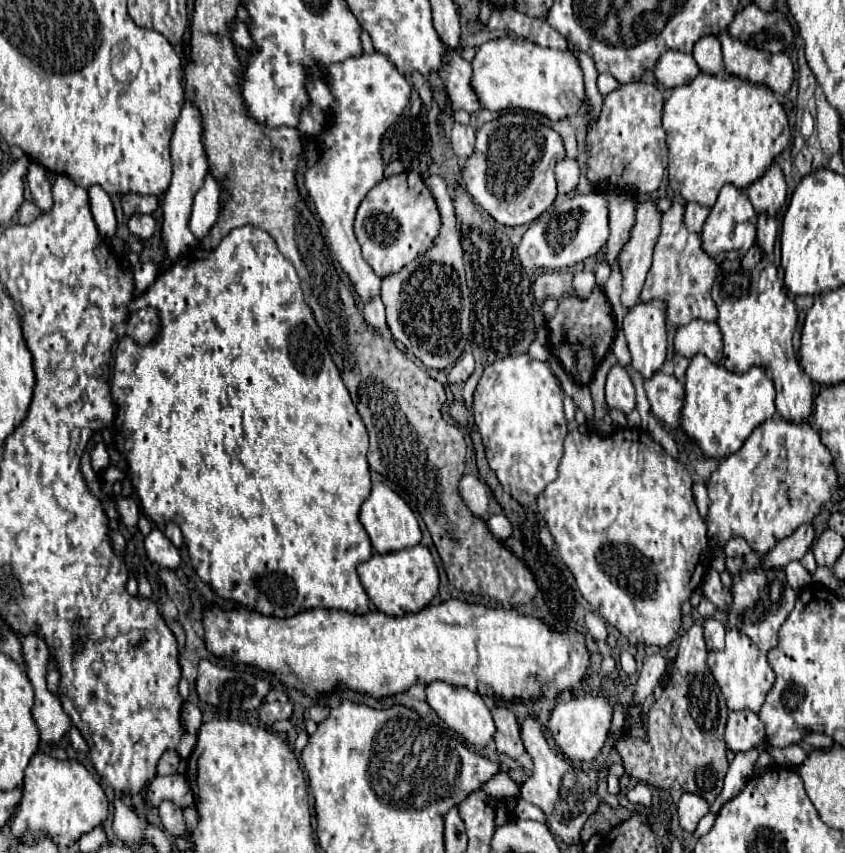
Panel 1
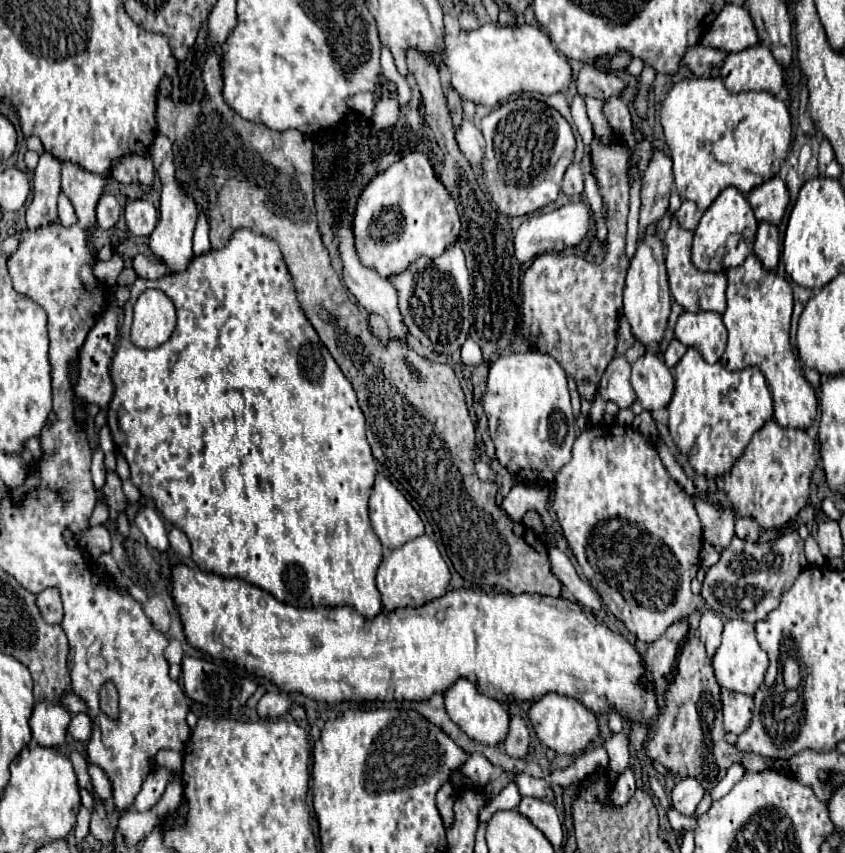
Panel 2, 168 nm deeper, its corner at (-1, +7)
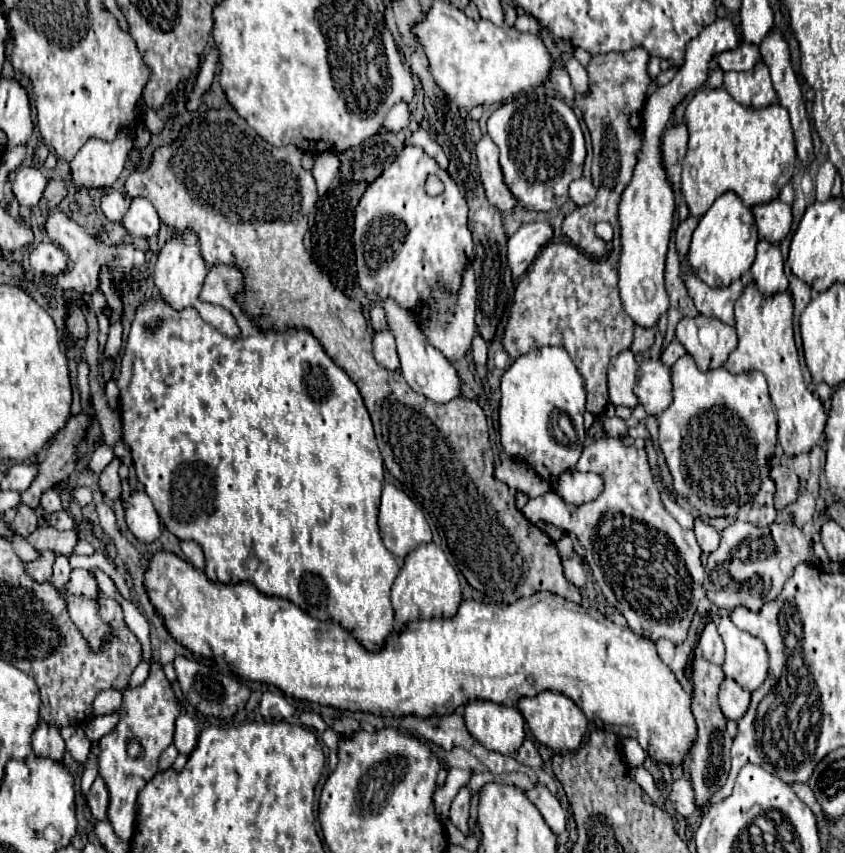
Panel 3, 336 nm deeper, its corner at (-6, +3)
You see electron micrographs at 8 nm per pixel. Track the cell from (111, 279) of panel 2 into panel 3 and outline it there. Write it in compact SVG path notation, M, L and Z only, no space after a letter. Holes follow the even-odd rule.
M41 242L31 252L31 266L37 274L59 274L67 266L67 256L53 242Z

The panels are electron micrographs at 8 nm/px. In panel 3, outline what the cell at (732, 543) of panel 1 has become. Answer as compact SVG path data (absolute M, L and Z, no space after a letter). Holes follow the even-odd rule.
M764 505L759 508L752 507L749 512L748 521L757 526L765 526L771 524L775 520L777 510L773 505Z

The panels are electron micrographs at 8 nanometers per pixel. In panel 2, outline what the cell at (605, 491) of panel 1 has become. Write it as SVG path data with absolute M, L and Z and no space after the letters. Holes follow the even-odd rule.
M590 426L576 438L572 460L554 476L552 512L590 586L638 640L652 644L668 626L698 608L702 598L690 590L690 582L700 568L704 540L698 512L686 490L662 466L656 448L632 426Z

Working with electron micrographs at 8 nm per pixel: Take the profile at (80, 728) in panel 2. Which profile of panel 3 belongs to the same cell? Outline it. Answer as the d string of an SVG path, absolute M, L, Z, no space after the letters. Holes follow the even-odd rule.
M123 710L119 712L113 712L113 714L109 714L109 716L95 716L87 726L85 726L85 734L87 734L87 738L91 740L91 742L97 742L99 738L103 738L105 734L109 734L115 726L117 726L117 722L123 718Z

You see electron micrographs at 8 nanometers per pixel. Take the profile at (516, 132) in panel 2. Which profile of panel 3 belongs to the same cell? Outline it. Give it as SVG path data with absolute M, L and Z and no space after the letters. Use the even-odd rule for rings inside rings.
M543 92L523 94L503 104L487 120L491 140L501 150L501 168L509 190L527 210L555 210L569 198L569 184L583 174L585 138L581 124L565 100Z

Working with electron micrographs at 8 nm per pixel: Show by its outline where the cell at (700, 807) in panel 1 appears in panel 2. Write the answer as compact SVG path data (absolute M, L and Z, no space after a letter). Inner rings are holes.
M684 778L672 790L672 804L680 814L690 816L694 814L702 796L704 796L704 788L700 786L700 782L694 778Z

